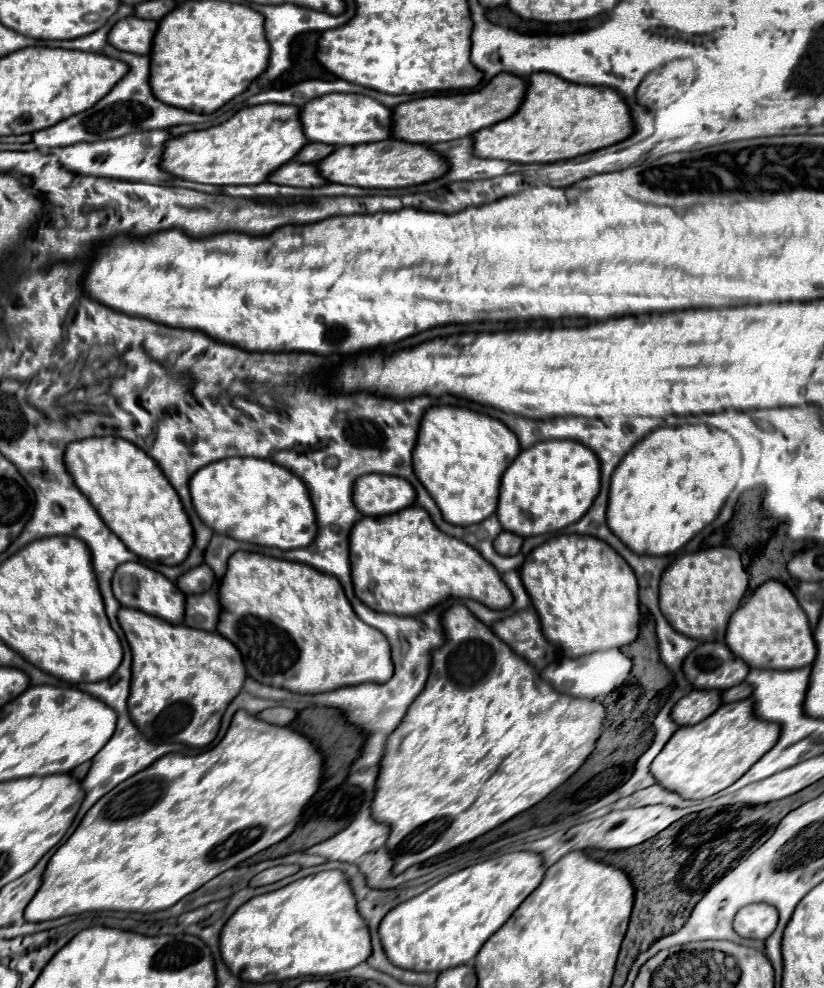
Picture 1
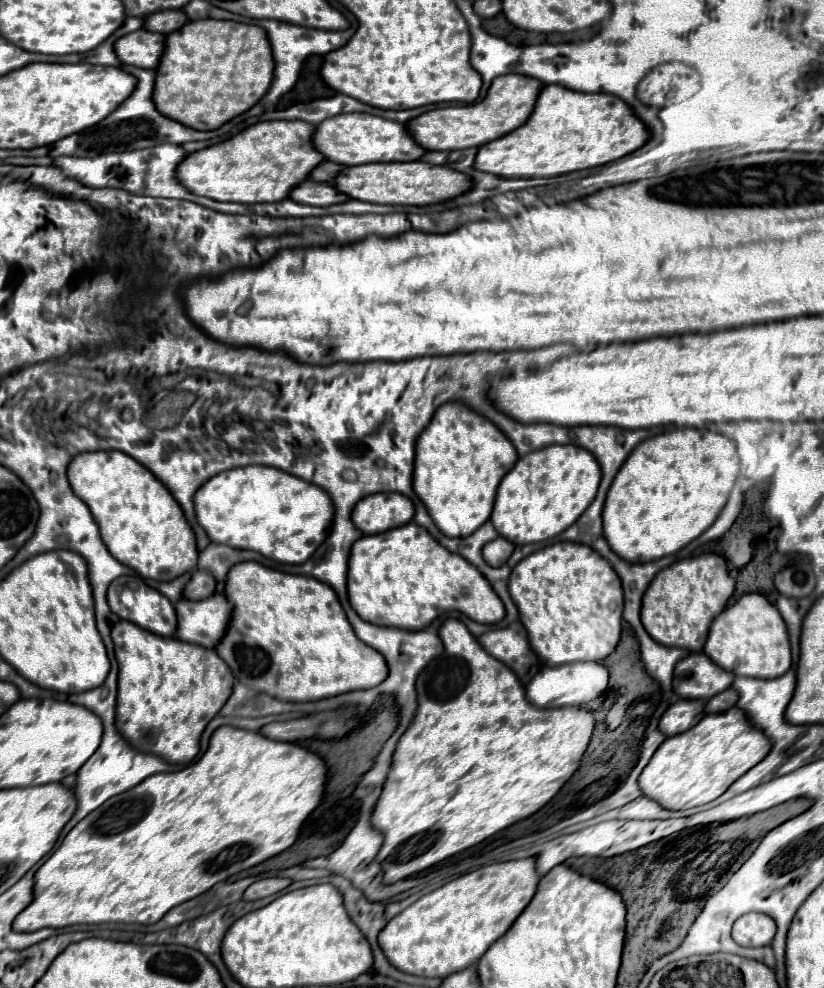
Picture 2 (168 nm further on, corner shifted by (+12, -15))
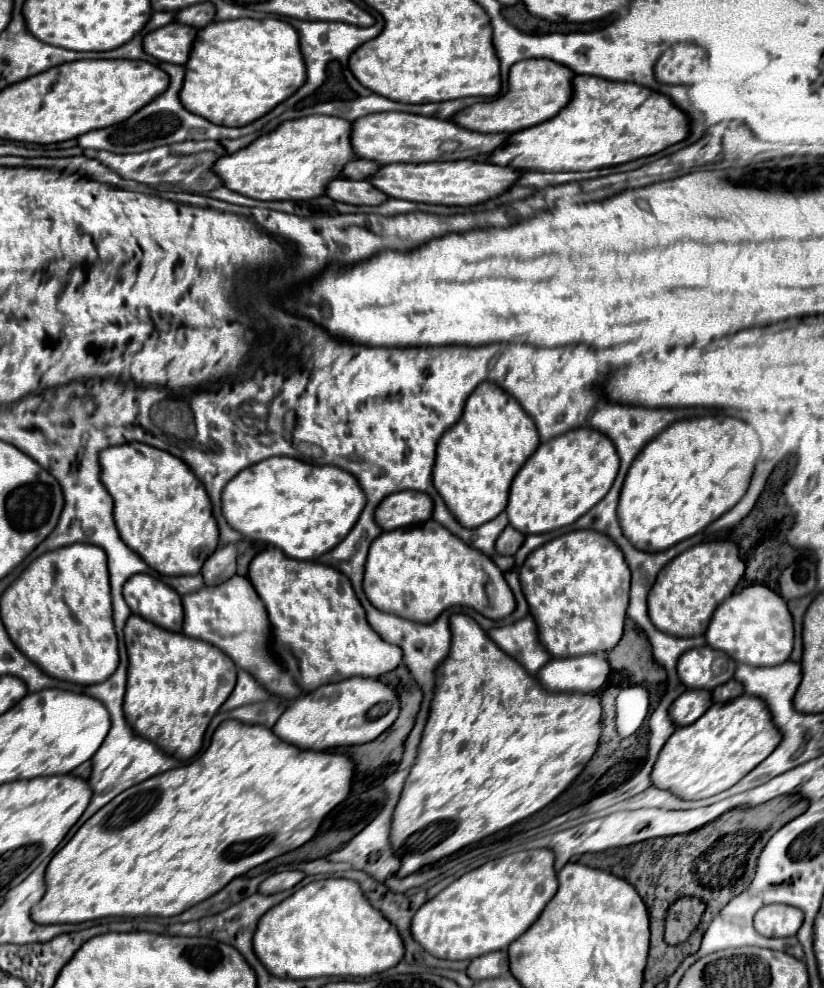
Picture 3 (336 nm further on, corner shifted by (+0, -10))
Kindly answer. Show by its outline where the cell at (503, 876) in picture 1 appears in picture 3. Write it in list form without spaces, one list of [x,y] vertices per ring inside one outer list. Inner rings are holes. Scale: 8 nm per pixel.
[[[550,849],[518,851],[484,863],[482,867],[456,879],[434,899],[426,901],[412,919],[412,935],[434,957],[452,961],[474,959],[490,951],[506,949],[512,941],[516,941],[522,933],[526,933],[530,925],[540,917],[548,901],[556,895],[556,891],[558,891],[558,879],[554,871],[554,853]]]

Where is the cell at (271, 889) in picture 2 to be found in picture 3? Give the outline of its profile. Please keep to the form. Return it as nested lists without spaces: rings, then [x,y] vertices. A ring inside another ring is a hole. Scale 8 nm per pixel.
[[[282,871],[276,875],[270,875],[262,885],[260,885],[260,893],[264,895],[272,895],[272,893],[280,893],[286,889],[292,889],[294,885],[298,885],[304,879],[302,871]]]

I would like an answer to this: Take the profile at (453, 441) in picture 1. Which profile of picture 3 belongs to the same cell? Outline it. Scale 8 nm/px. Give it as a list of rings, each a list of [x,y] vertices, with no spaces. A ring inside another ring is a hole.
[[[484,381],[468,397],[460,421],[438,441],[434,487],[460,525],[480,527],[504,511],[514,475],[538,445],[540,435],[532,417],[512,395],[492,381]]]

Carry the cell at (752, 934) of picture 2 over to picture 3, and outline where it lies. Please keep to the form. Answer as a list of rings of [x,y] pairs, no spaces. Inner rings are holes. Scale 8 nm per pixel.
[[[766,905],[754,917],[754,927],[764,937],[792,937],[804,923],[804,913],[792,905]]]

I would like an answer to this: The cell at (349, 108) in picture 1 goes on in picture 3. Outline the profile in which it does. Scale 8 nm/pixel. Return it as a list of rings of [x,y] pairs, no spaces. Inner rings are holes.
[[[372,113],[354,121],[352,143],[354,151],[362,159],[372,159],[380,165],[390,163],[430,163],[430,161],[456,161],[472,159],[478,155],[492,155],[508,141],[510,133],[478,133],[464,129],[456,121],[442,121],[436,117],[412,115],[412,113]],[[452,141],[452,151],[442,151],[442,145]]]

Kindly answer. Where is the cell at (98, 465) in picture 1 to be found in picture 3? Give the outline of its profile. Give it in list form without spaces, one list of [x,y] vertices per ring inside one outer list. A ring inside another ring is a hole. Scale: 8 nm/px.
[[[130,443],[104,449],[100,453],[102,483],[114,499],[114,521],[122,541],[138,553],[154,571],[162,575],[196,575],[204,561],[218,547],[218,523],[212,515],[212,503],[192,473],[192,469],[178,457],[144,443]]]

